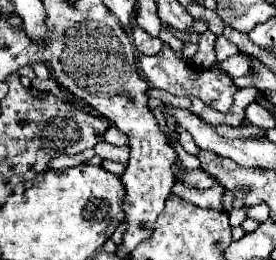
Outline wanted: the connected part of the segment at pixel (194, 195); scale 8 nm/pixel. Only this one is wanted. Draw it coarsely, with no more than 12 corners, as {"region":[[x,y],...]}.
{"region":[[174,184],[172,194],[210,210],[224,210],[220,184],[188,190]]}

